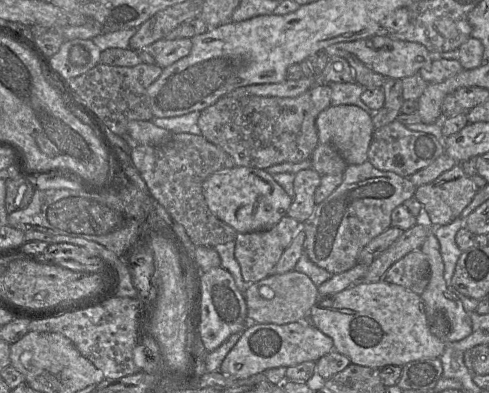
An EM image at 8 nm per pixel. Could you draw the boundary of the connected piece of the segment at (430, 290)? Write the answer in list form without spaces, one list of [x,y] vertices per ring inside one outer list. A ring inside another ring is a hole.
[[[431,227],[427,238],[420,247],[430,265],[430,280],[421,294],[424,301],[427,323],[432,334],[445,344],[456,342],[469,336],[472,332],[471,319],[459,298],[450,291],[444,279],[444,263],[440,253],[440,244]]]

